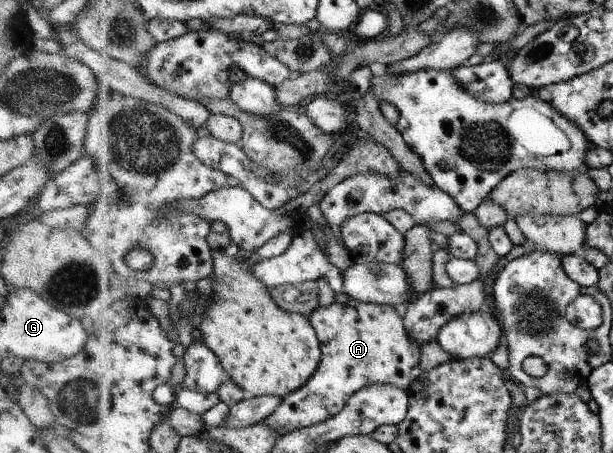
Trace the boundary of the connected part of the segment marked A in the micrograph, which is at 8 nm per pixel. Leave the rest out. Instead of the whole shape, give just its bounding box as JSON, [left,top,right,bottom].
[265,298,421,433]

